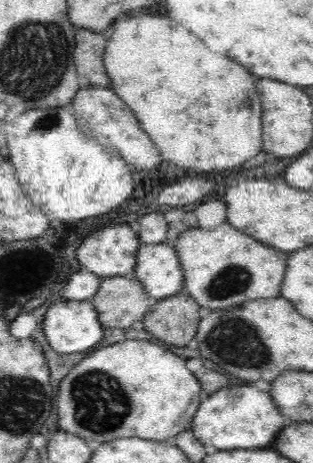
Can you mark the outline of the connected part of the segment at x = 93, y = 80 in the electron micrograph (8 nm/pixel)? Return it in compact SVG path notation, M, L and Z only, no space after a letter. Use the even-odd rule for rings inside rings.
M77 28L75 41L74 62L83 83L92 87L109 88L110 77L106 75L106 67L104 67L106 34Z

